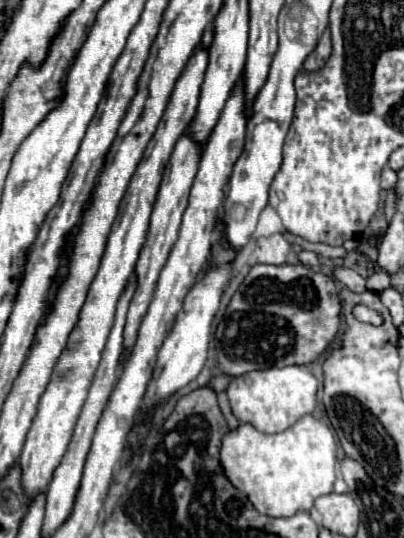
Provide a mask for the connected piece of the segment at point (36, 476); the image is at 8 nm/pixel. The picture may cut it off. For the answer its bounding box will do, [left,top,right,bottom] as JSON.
[19,47,209,497]

